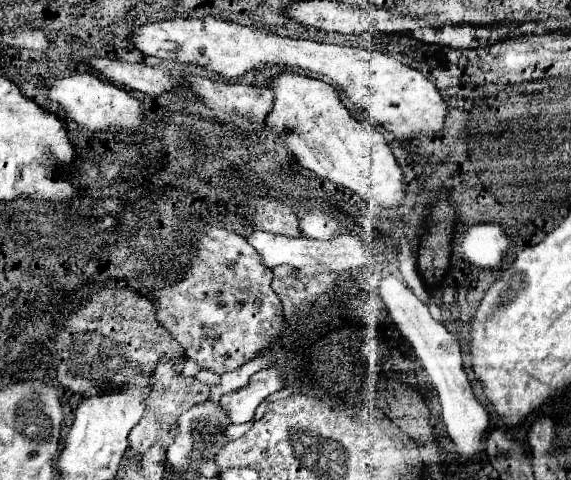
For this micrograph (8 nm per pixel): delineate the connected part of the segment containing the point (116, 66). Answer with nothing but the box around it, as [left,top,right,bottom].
[88,56,176,98]

